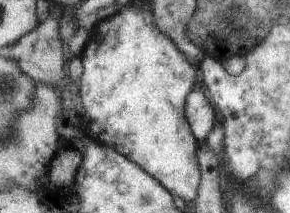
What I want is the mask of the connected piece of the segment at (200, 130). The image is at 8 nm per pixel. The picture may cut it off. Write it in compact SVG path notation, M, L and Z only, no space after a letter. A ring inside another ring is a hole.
M192 91L185 101L183 109L189 129L198 142L206 141L215 123L215 107L201 91Z

